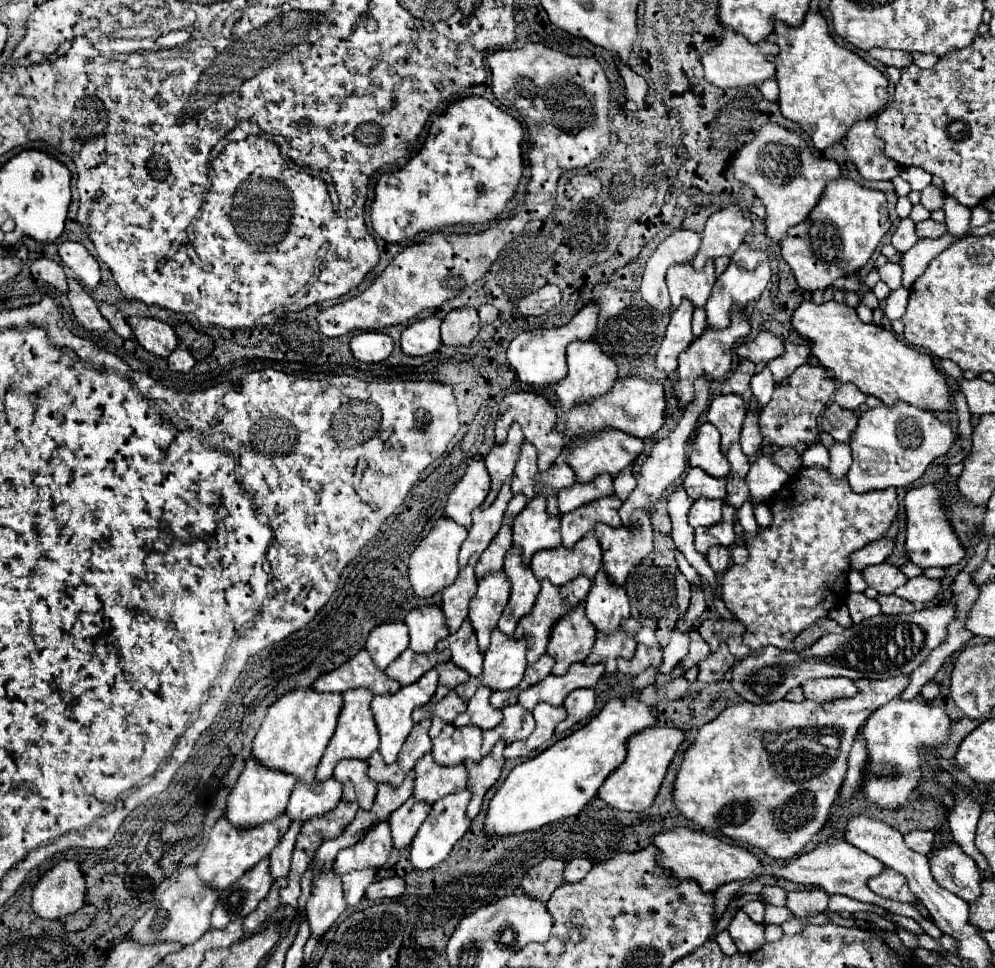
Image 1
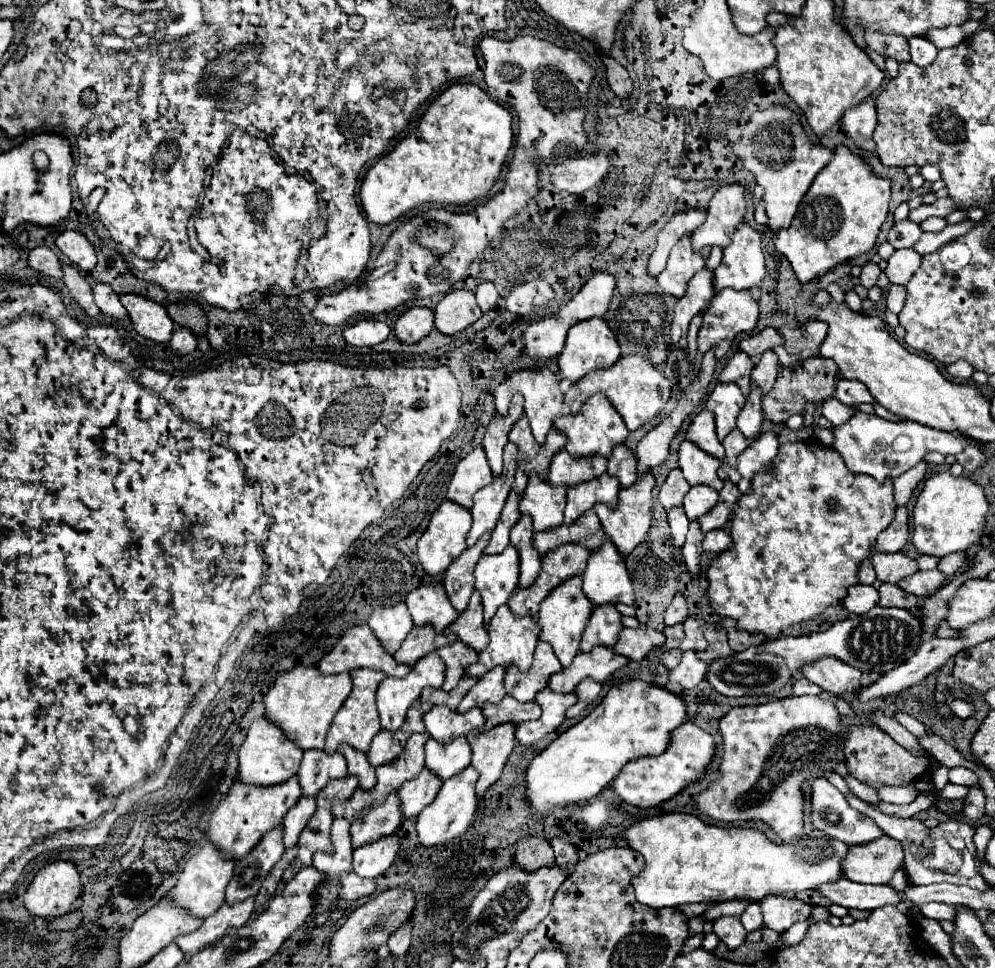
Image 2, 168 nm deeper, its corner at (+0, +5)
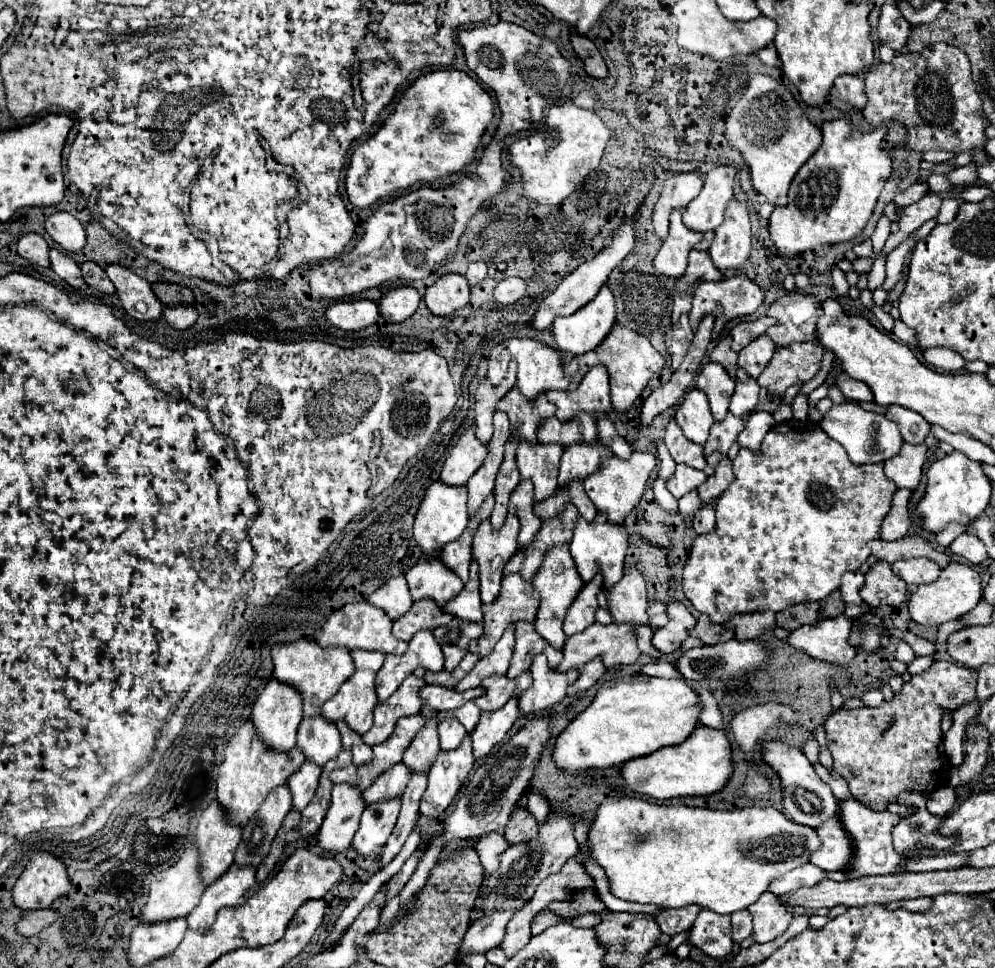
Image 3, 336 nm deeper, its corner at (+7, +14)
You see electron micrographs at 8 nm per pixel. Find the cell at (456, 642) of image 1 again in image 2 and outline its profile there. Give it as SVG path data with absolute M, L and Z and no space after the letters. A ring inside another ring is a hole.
M473 591L465 613L461 613L457 617L457 621L453 621L445 631L455 633L463 643L467 643L469 647L473 647L477 651L485 649L485 645L489 643L489 637L487 637L487 629L485 629L485 621L483 621L483 609L481 609L481 595L479 593Z

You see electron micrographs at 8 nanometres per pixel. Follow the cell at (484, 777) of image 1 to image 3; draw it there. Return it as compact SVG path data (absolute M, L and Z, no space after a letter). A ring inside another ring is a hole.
M508 700L506 706L500 708L498 712L482 712L476 728L470 732L474 758L482 760L484 756L488 756L490 750L504 740L504 736L508 734L518 716L520 712L516 700Z

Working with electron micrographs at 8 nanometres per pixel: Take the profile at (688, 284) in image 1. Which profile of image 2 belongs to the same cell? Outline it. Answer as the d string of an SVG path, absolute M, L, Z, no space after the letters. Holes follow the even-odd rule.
M689 235L681 237L681 241L677 241L677 245L671 249L667 267L657 277L657 283L665 293L681 297L687 289L689 279L705 267L705 259L707 259L707 249L695 253L691 249L691 237Z

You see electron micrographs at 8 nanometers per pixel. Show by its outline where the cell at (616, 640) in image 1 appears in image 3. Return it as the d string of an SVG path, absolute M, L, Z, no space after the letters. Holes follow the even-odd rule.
M594 576L590 584L584 584L582 592L576 596L574 604L570 606L570 612L566 614L566 620L564 620L566 636L582 632L596 622L594 614L598 610L598 600L596 600L598 592L602 592L602 576Z

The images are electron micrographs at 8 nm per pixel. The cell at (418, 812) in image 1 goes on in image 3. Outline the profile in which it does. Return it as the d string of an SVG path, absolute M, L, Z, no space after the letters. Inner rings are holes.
M422 706L420 714L426 718L426 728L422 728L422 734L414 738L414 744L404 752L402 764L412 772L428 772L440 752L440 742L438 742L438 732L436 732L436 722L434 716L436 712L432 708Z

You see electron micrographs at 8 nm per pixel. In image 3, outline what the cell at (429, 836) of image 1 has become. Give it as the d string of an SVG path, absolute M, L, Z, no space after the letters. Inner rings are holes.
M466 738L454 752L440 752L428 774L428 788L420 800L420 814L438 818L452 804L474 768L472 744Z

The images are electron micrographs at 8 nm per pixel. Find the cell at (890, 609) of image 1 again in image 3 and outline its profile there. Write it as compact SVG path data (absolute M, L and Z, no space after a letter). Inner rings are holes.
M878 562L866 572L866 584L860 588L860 596L872 608L898 606L906 600L908 586L902 582L902 578L894 576L890 564Z

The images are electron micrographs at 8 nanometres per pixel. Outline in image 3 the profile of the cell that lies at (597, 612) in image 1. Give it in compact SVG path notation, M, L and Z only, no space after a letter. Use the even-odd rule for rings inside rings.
M596 514L596 520L592 520L592 522L586 522L580 518L578 526L574 530L574 538L570 542L570 554L576 562L580 578L584 582L590 582L600 572L604 578L606 590L610 590L624 576L626 548L628 548L628 532L624 530L624 526L622 528L610 528L610 524L606 524L606 516L602 516L602 514Z

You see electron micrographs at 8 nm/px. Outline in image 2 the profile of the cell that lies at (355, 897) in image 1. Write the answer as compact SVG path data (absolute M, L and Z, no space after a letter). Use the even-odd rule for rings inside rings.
M397 833L381 837L381 841L373 841L373 845L361 845L361 849L353 851L353 871L359 877L375 879L377 875L385 873L391 867L397 851L399 851Z

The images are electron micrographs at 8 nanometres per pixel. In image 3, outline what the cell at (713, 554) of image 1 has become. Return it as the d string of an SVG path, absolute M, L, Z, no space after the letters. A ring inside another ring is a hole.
M710 504L702 506L702 508L694 514L692 526L694 526L696 534L708 534L708 532L714 532L714 528L716 528L716 514L714 514L714 508L712 508Z

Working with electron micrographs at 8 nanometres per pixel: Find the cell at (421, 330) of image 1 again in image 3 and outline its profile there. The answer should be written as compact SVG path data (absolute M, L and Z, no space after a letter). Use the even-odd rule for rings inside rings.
M400 286L382 296L378 308L386 322L404 322L418 310L420 294L410 286Z

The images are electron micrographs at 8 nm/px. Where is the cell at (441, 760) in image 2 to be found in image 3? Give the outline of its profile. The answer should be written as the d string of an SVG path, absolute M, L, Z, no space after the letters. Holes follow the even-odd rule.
M448 718L438 724L438 736L440 736L442 750L456 750L460 742L466 738L466 734L468 734L466 728L454 718Z

